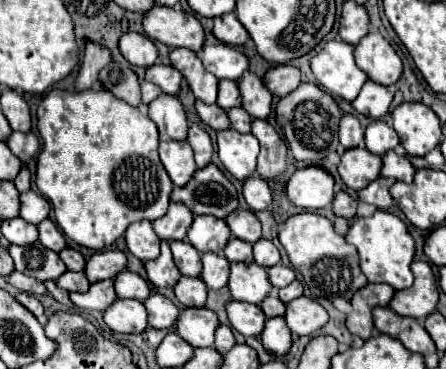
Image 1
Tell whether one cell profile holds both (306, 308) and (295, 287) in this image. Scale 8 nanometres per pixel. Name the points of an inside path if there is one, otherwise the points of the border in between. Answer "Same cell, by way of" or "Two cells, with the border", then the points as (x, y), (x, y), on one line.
Two cells, with the border (285, 305), (289, 304), (292, 300), (295, 300), (296, 298), (299, 298), (303, 295)

